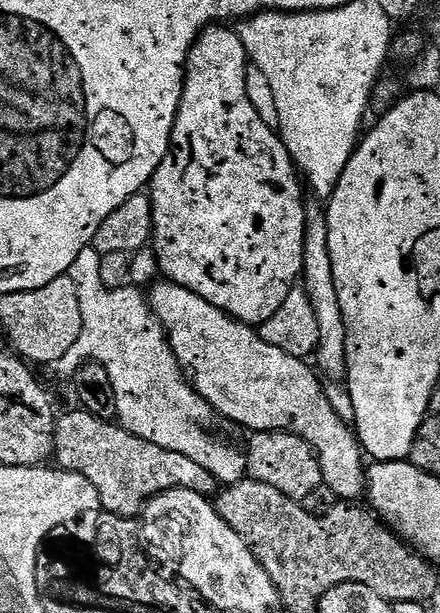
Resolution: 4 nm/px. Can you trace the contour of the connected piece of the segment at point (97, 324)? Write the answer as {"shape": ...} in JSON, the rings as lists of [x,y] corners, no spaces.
{"shape":[[[92,246],[85,248],[83,254],[75,258],[68,273],[77,287],[79,310],[83,314],[83,330],[75,346],[71,346],[67,354],[63,354],[59,371],[67,378],[73,378],[84,364],[92,362],[103,365],[111,378],[111,386],[115,390],[116,419],[122,428],[143,438],[143,442],[155,442],[155,446],[163,446],[163,450],[175,450],[175,454],[183,454],[199,462],[203,470],[211,470],[218,485],[238,484],[239,481],[246,479],[247,469],[242,449],[240,452],[235,445],[213,436],[212,430],[209,429],[209,423],[215,420],[213,408],[190,386],[185,375],[181,373],[181,367],[171,350],[165,328],[158,322],[157,315],[153,313],[153,307],[149,305],[146,293],[140,292],[136,286],[128,288],[103,286],[103,278],[99,278],[101,257],[101,253],[96,252]]]}

